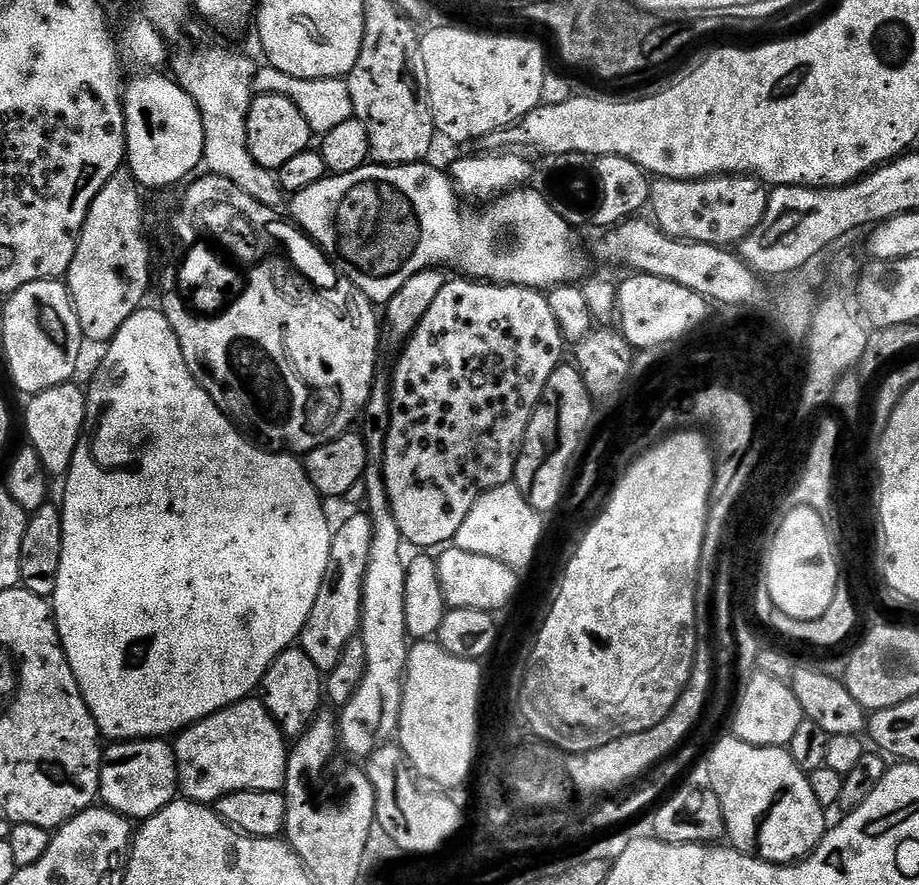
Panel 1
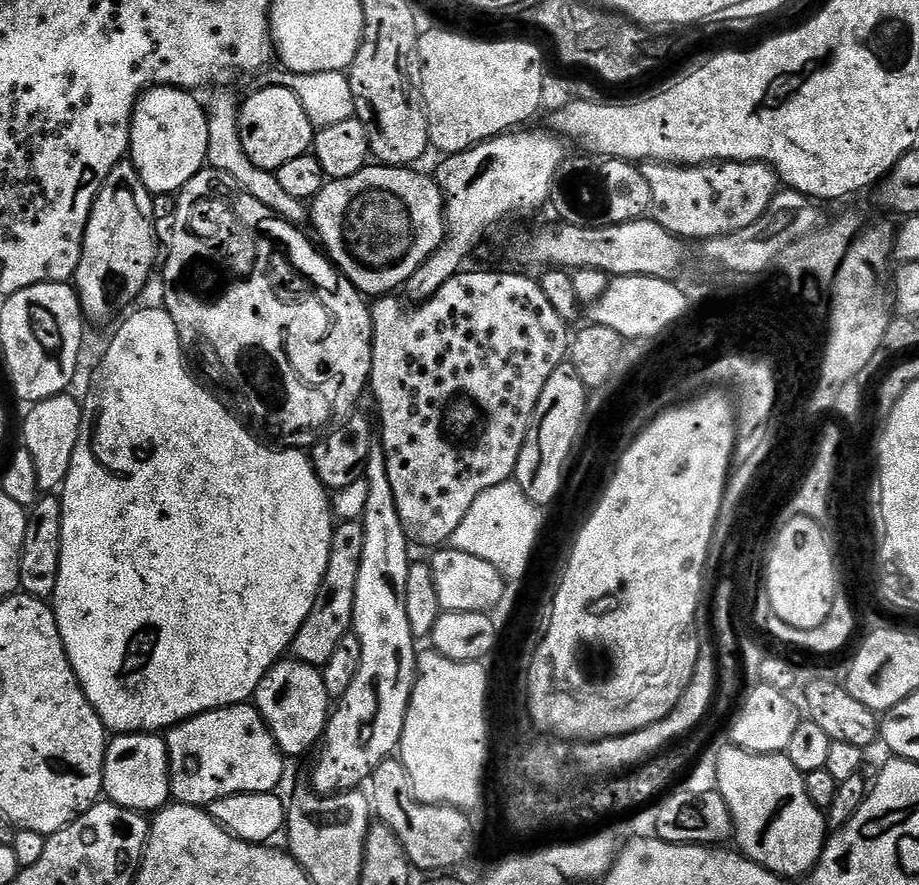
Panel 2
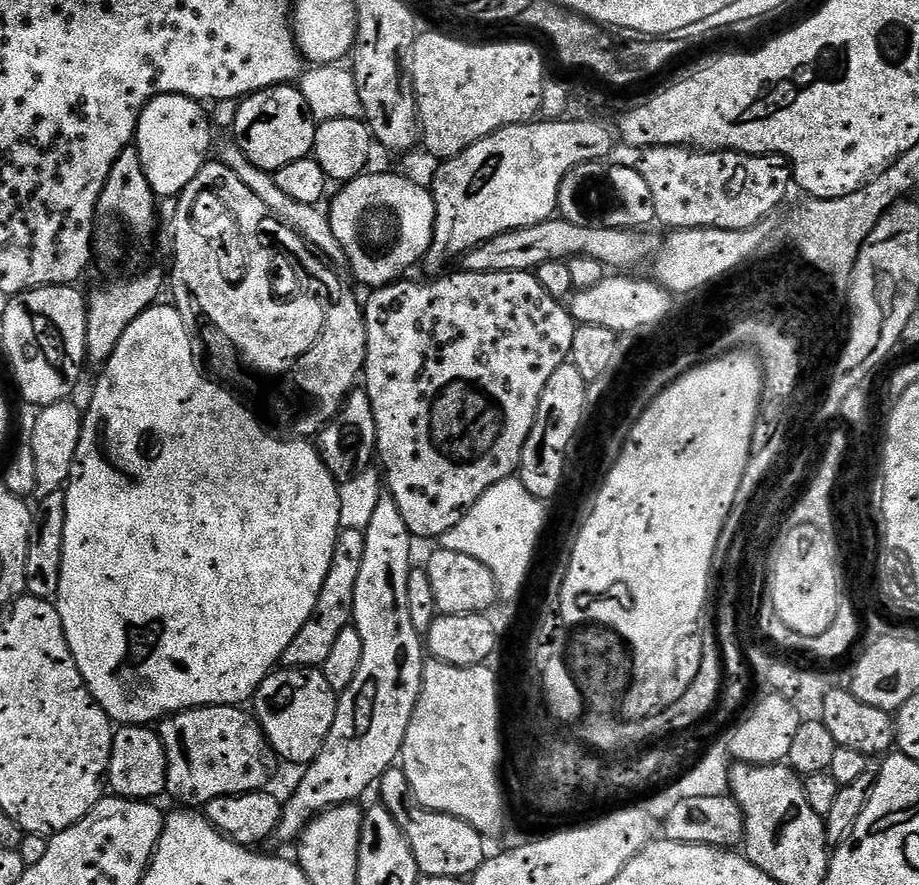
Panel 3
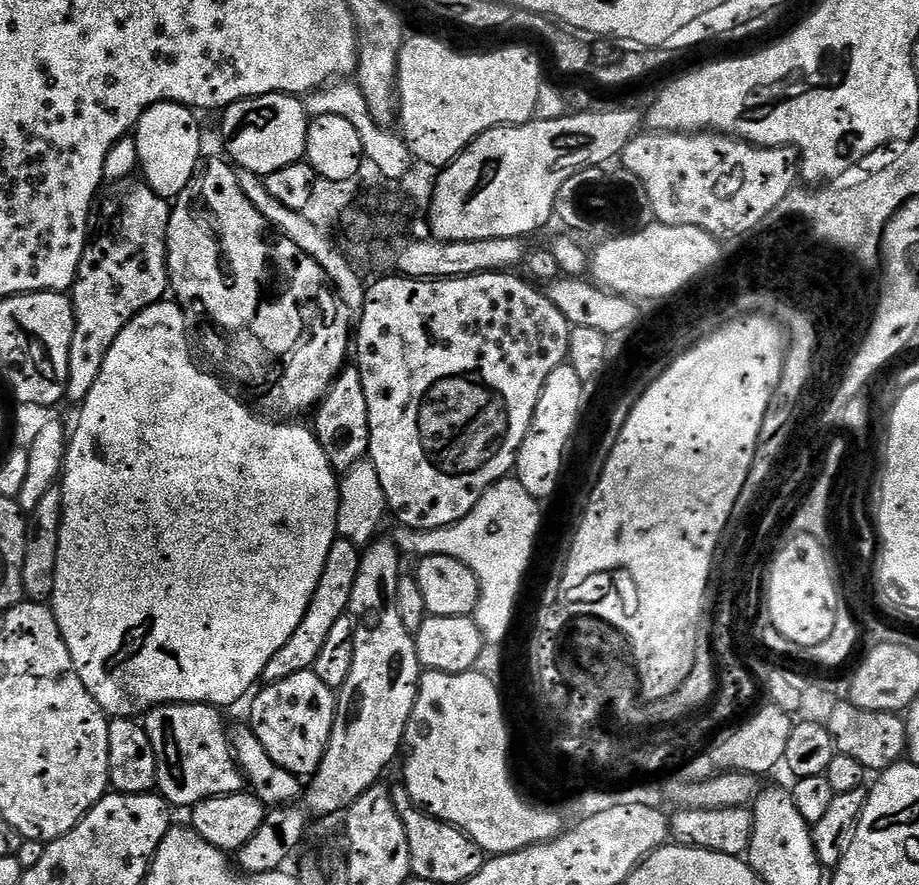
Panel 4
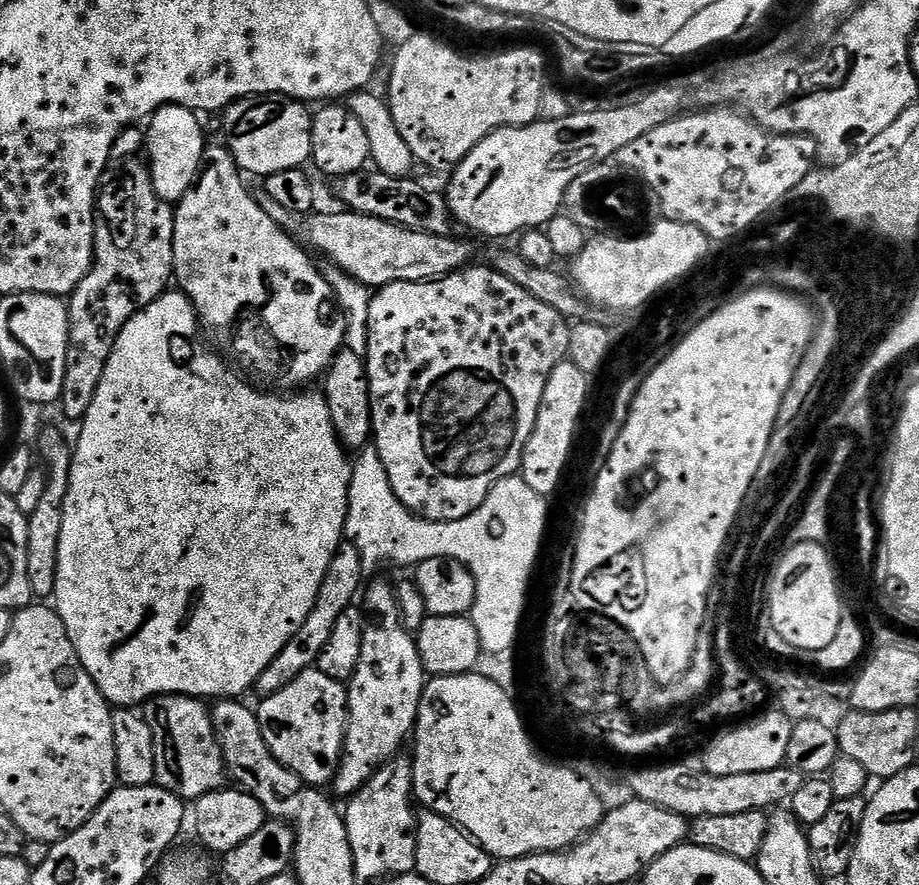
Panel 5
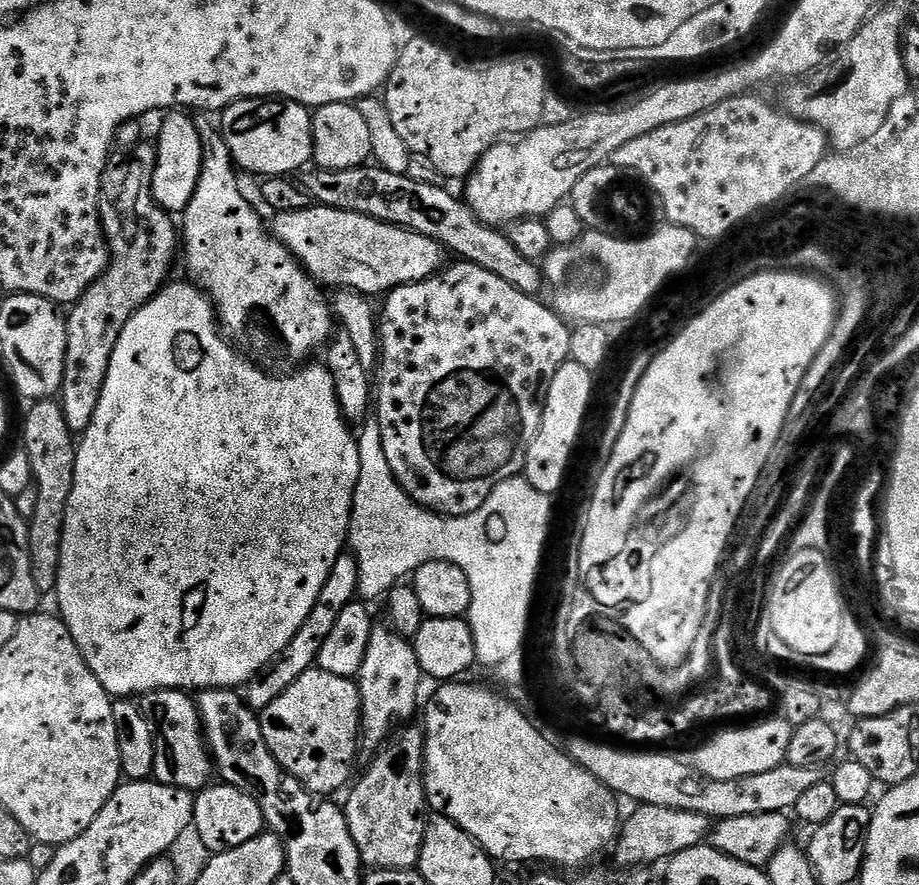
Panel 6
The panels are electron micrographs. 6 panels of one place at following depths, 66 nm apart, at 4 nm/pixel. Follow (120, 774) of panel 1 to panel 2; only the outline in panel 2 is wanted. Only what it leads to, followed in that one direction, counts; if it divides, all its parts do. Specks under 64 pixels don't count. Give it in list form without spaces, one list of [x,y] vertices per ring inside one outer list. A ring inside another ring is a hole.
[[[157,733],[115,735],[104,755],[103,786],[105,797],[124,809],[150,814],[165,807],[171,799],[167,741]]]

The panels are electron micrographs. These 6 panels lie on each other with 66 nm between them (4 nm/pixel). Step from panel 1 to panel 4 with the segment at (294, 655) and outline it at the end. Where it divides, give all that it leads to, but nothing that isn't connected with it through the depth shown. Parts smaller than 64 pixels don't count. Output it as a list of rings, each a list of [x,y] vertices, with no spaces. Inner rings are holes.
[[[309,670],[290,674],[290,678],[282,678],[282,682],[264,684],[255,696],[250,727],[262,746],[266,746],[266,754],[288,772],[301,778],[312,777],[326,754],[334,730],[337,693],[318,678],[315,670]]]

